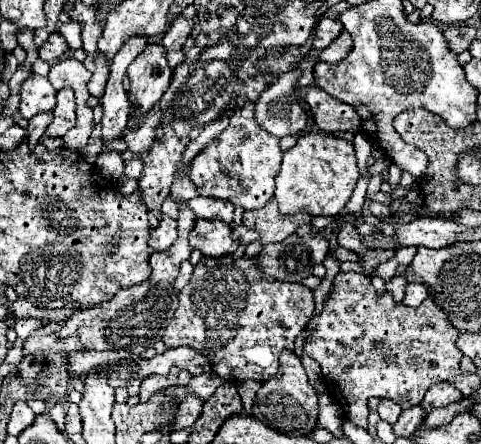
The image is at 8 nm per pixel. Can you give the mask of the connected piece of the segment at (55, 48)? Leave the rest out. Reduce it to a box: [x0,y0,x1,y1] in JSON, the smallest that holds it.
[38,33,70,63]

